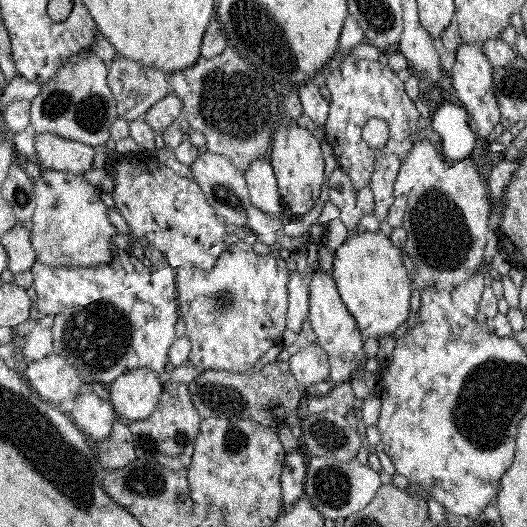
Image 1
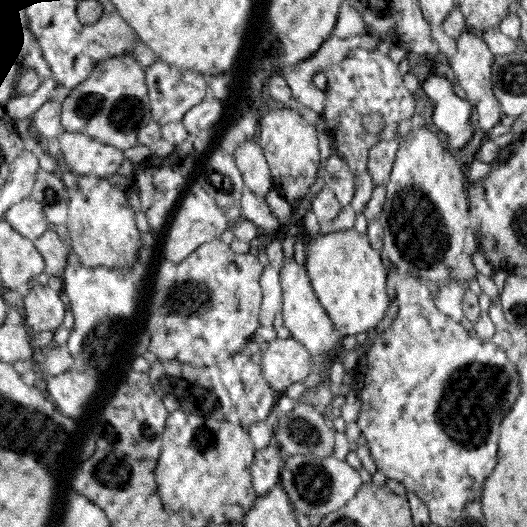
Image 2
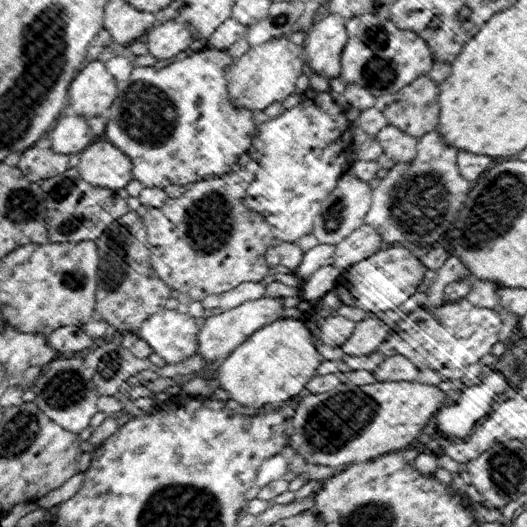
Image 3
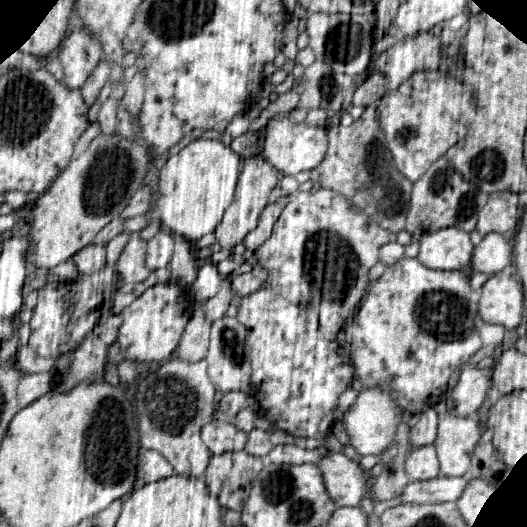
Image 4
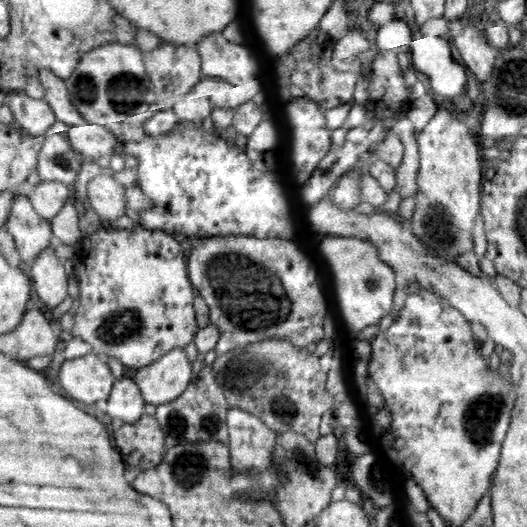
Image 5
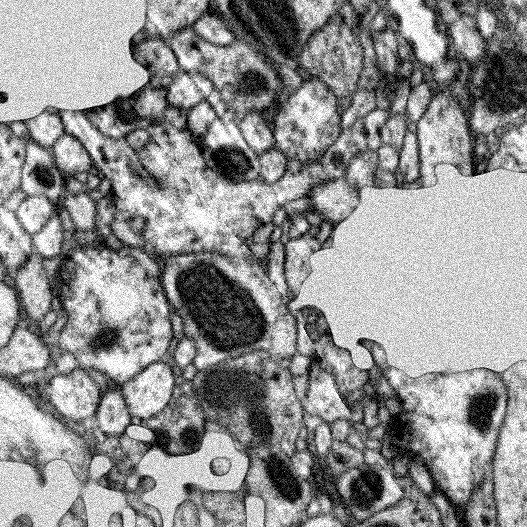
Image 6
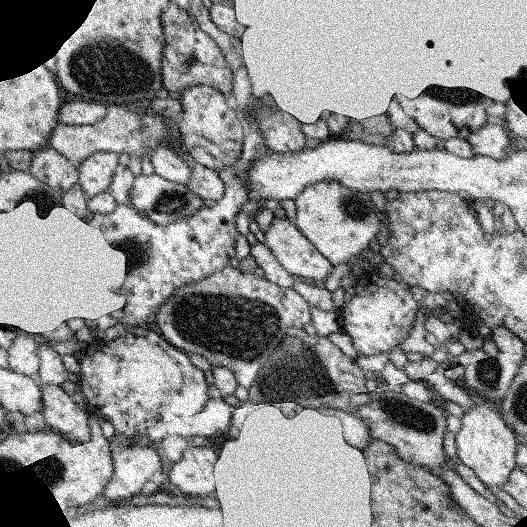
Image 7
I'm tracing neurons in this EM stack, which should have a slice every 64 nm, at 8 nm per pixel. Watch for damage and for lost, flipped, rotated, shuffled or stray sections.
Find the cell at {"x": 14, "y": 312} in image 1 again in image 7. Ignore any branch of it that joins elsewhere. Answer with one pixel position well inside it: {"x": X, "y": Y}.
{"x": 61, "y": 410}

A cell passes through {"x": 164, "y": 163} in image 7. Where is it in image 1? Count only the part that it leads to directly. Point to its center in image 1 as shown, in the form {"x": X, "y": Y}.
{"x": 265, "y": 193}

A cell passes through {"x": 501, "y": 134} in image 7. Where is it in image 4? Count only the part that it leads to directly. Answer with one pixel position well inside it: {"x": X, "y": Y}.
{"x": 80, "y": 52}

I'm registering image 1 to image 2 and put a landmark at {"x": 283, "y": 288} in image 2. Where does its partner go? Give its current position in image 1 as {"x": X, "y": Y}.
{"x": 310, "y": 290}

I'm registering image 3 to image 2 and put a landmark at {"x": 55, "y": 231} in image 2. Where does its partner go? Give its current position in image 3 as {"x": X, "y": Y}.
{"x": 244, "y": 32}

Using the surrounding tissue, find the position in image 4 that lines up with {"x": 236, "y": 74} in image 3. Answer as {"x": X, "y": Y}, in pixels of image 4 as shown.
{"x": 397, "y": 401}

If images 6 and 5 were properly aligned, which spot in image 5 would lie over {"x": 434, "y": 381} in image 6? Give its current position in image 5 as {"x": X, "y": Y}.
{"x": 436, "y": 392}

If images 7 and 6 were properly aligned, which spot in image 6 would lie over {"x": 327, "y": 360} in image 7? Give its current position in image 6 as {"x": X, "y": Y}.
{"x": 280, "y": 394}

